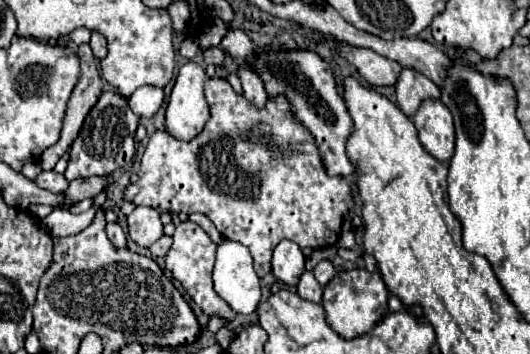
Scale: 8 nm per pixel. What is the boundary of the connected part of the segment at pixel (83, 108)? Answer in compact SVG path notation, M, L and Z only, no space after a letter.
M82 44L78 48L78 58L80 58L80 80L74 86L74 92L68 102L66 118L64 118L64 128L58 144L50 146L38 160L42 170L52 170L58 162L58 158L68 152L70 144L74 142L74 136L78 136L84 118L88 116L90 108L96 104L98 96L102 94L102 78L96 66L96 58L90 50L88 44Z

